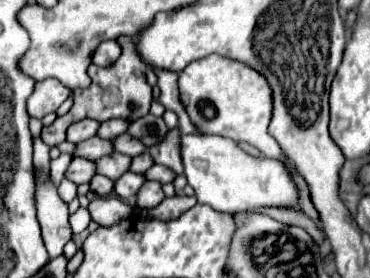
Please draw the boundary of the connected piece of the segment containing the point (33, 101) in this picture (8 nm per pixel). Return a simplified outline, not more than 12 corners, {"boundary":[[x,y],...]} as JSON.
{"boundary":[[58,79],[36,83],[28,115],[54,113],[72,91]]}

